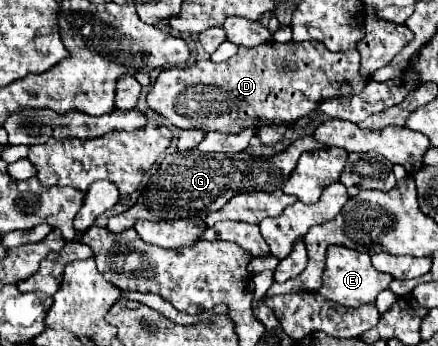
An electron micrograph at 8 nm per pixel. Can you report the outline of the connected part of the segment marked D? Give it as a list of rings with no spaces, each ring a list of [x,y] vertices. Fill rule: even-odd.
[[[307,40],[307,42],[289,42],[289,44],[275,44],[265,42],[265,46],[245,48],[239,46],[237,54],[229,58],[227,62],[215,64],[211,60],[197,60],[193,66],[187,68],[167,68],[161,70],[155,84],[151,86],[151,92],[147,94],[147,104],[153,112],[163,116],[167,122],[171,122],[177,128],[197,128],[203,132],[219,130],[219,132],[239,132],[243,126],[255,122],[255,126],[261,126],[261,120],[273,120],[279,122],[297,122],[305,118],[309,112],[315,110],[317,102],[325,98],[337,98],[339,84],[343,80],[349,80],[353,84],[353,94],[359,94],[365,86],[365,80],[359,76],[359,54],[357,50],[349,52],[331,52],[321,42]]]

